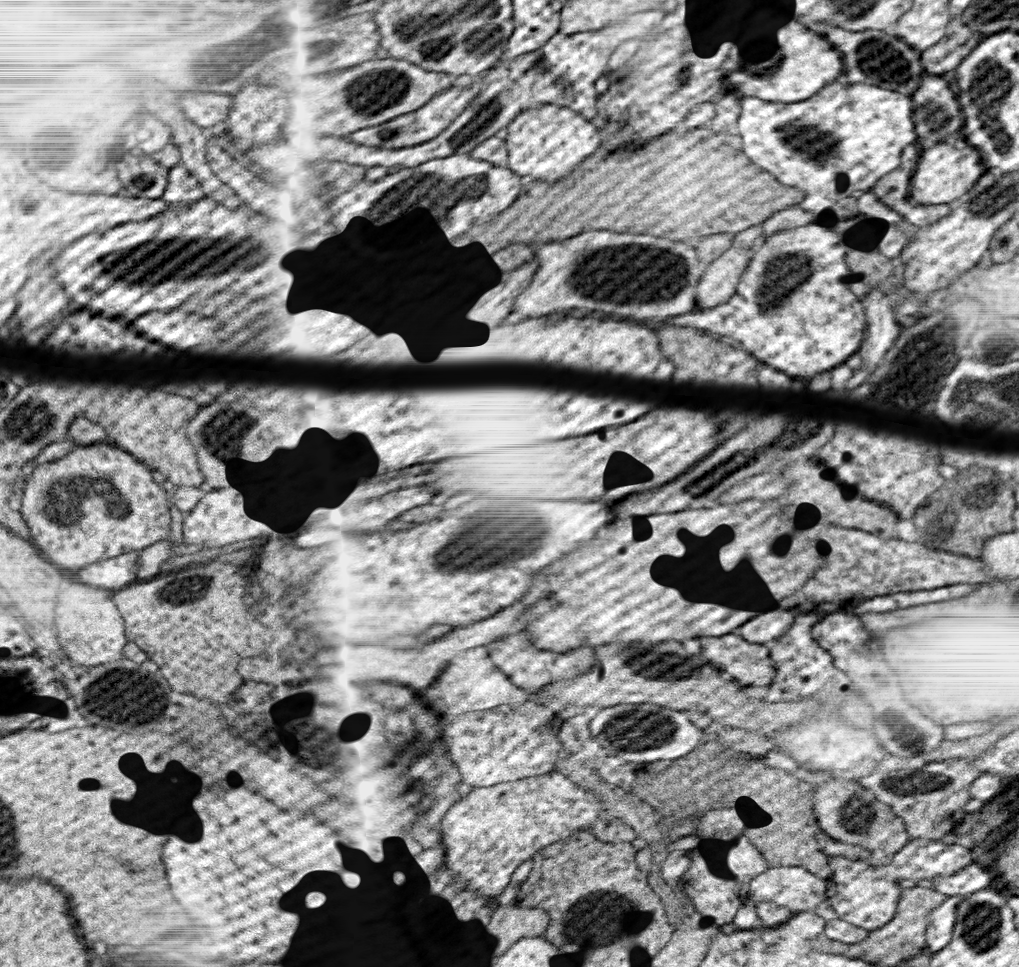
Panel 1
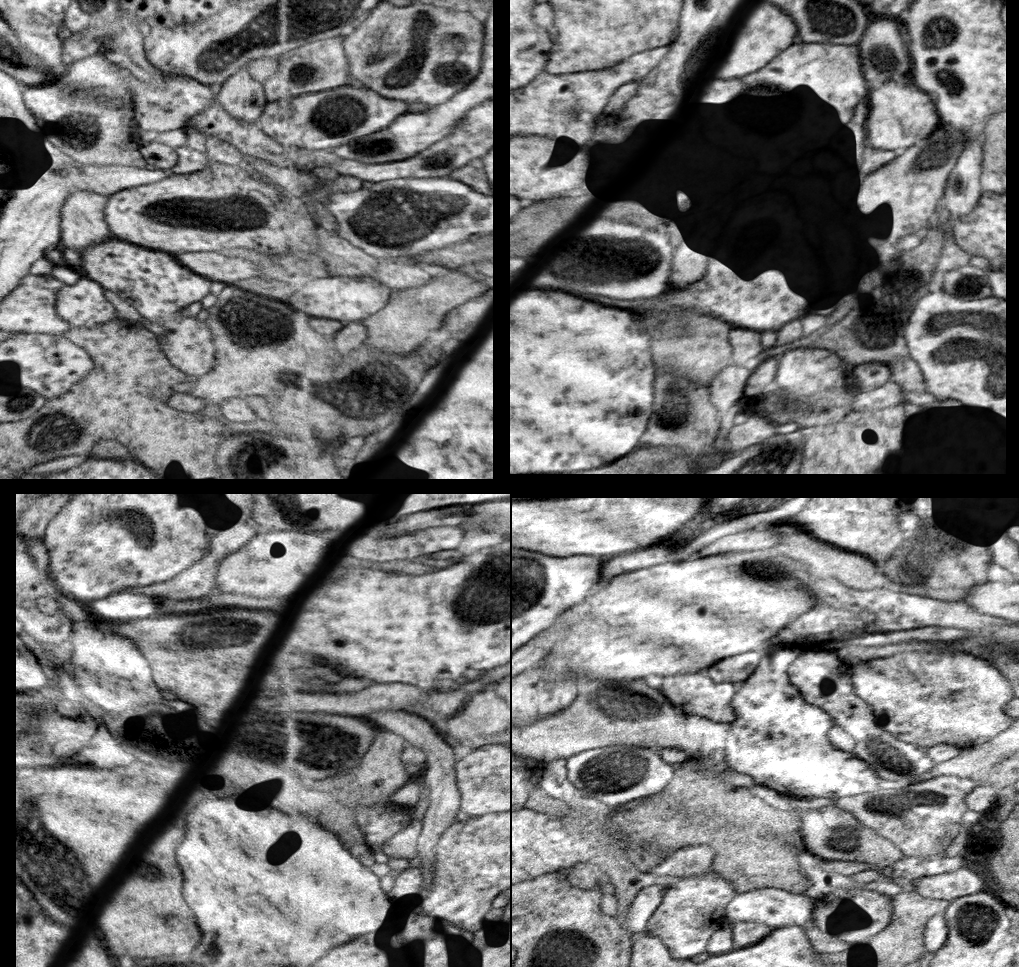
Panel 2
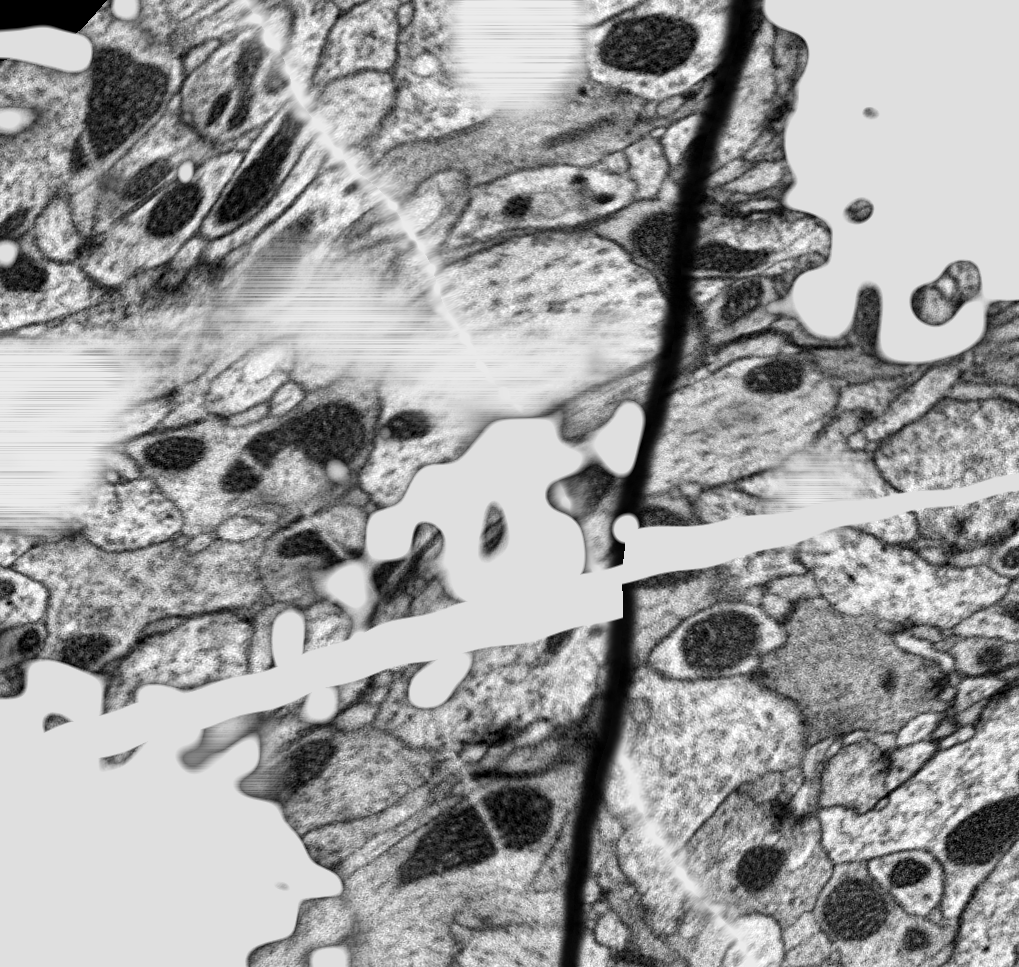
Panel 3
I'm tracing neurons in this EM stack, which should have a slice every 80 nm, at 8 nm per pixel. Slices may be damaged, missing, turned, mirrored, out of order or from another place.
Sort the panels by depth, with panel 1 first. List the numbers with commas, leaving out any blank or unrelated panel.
1, 2, 3

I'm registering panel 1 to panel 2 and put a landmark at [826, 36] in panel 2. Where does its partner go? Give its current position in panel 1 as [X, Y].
[880, 78]

